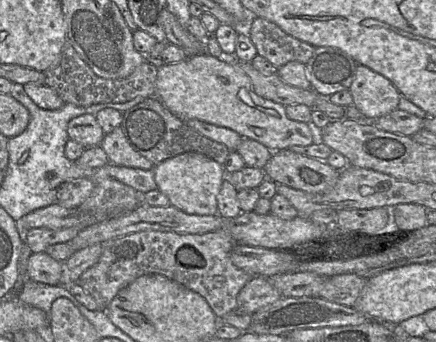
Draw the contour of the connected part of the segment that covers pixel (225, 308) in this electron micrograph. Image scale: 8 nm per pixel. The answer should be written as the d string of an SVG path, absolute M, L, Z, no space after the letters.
M147 230L98 244L103 245L100 258L77 281L95 299L98 311L106 311L115 295L138 277L159 274L200 294L222 318L237 308L238 293L253 277L232 263L231 251L237 243L226 230L204 234Z

